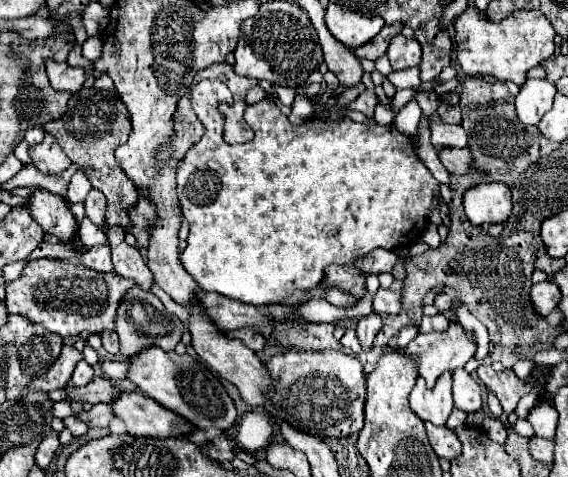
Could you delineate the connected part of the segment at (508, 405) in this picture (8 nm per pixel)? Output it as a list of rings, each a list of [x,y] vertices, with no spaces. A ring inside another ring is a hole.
[[[481,363],[477,369],[477,377],[487,385],[487,389],[491,389],[497,399],[501,401],[503,411],[509,415],[511,411],[515,411],[519,399],[531,391],[533,387],[533,379],[529,377],[529,383],[523,383],[511,369],[503,369],[503,371],[493,371],[493,367]]]

